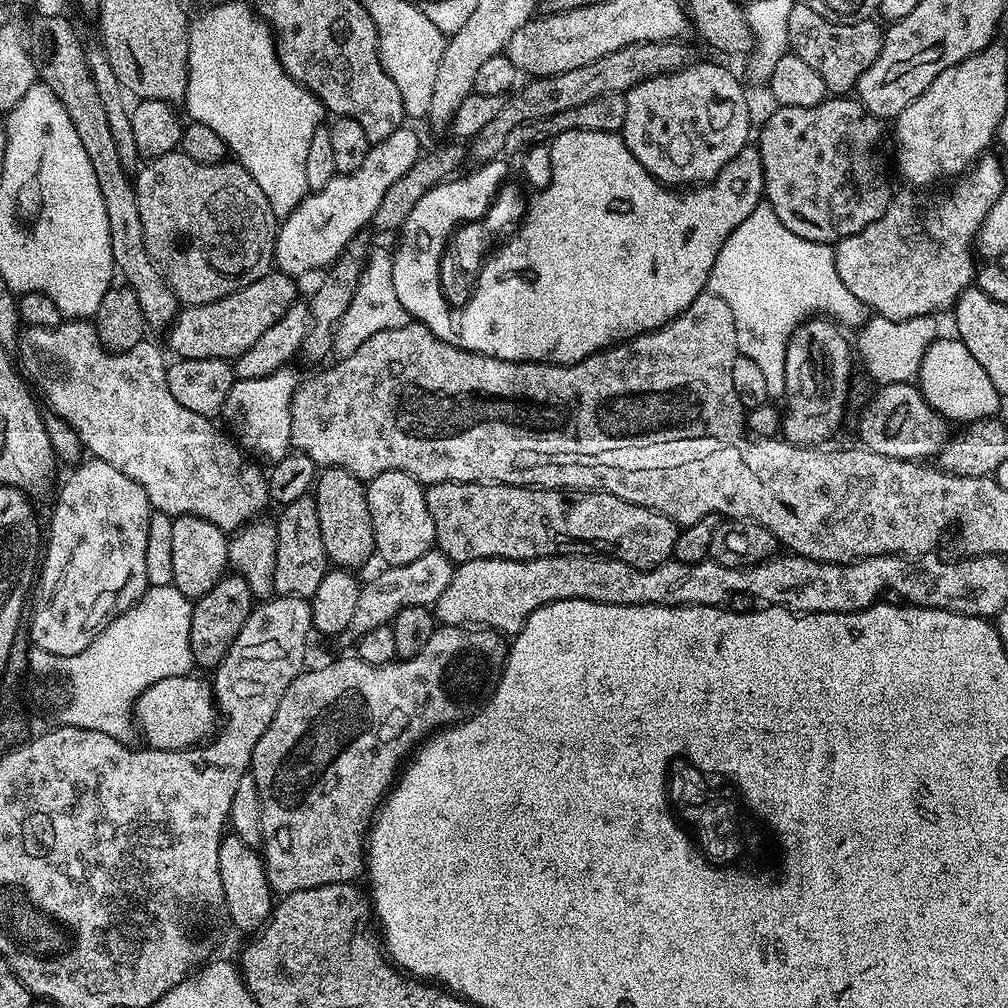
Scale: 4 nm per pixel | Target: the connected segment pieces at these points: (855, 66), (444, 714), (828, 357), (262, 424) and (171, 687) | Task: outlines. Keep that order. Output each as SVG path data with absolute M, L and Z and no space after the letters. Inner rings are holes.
M807 2L793 3L790 10L789 49L826 82L829 93L848 94L855 89L858 78L880 57L884 45L884 32L876 25L875 19L839 24L814 14Z
M450 624L447 626L437 627L434 634L430 634L430 642L426 642L426 646L422 646L422 650L418 650L418 654L413 660L395 659L390 664L382 666L370 666L366 662L362 662L355 655L349 654L341 660L332 660L329 664L324 664L321 668L309 667L307 670L298 674L298 678L294 678L294 682L290 682L290 686L286 686L286 694L282 694L282 702L278 702L278 710L274 710L274 718L270 721L270 726L266 726L266 734L262 734L262 738L258 738L258 746L254 746L254 754L252 755L252 766L250 775L254 778L256 789L258 790L258 798L260 799L260 839L262 841L262 855L264 858L264 869L266 870L266 878L270 882L273 893L280 896L289 896L298 890L314 890L314 886L326 886L327 884L347 884L355 881L355 876L363 877L366 872L366 837L369 827L372 823L373 816L376 815L376 809L384 802L385 796L390 791L390 785L397 779L398 773L401 771L402 765L405 763L406 757L423 741L425 738L433 735L437 730L443 730L451 725L459 724L461 720L466 720L473 716L474 713L480 711L484 706L485 700L496 691L496 683L500 681L500 673L504 671L504 659L508 656L509 641L505 639L501 633L496 632L492 628L482 628L479 626L465 626L462 624Z
M819 314L803 320L790 334L786 346L784 396L788 409L782 412L782 436L787 443L824 446L840 428L848 408L848 383L852 380L854 348L844 337L845 329Z
M292 366L280 368L274 374L266 374L266 378L233 379L230 394L226 394L222 417L224 416L225 425L233 424L236 427L235 435L241 449L249 453L257 452L261 456L259 459L268 460L267 462L278 461L290 451L292 399L297 387L298 379L296 380L296 372Z
M196 674L162 678L154 682L136 699L134 724L144 735L143 743L150 748L194 748L203 744L217 731L218 709L212 695L212 685L207 679L199 680Z

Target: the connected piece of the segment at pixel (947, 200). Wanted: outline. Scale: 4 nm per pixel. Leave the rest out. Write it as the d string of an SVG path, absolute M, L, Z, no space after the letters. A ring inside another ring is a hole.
M985 154L973 163L966 178L957 179L953 183L957 184L949 192L932 192L936 190L897 191L892 197L892 201L886 206L886 214L882 214L882 218L870 222L870 226L866 226L858 234L848 236L845 240L841 240L835 245L834 251L836 254L836 265L838 266L838 278L842 278L846 290L850 290L850 294L854 294L854 298L861 300L875 315L885 316L887 320L909 320L919 316L936 316L940 314L943 308L951 309L955 305L956 299L973 283L974 263L972 264L972 252L974 256L974 245L977 243L980 227L986 218L986 214L990 214L990 206L994 206L994 202L998 202L998 198L1006 191L1003 167L1005 168L1005 165L1002 163L999 155Z

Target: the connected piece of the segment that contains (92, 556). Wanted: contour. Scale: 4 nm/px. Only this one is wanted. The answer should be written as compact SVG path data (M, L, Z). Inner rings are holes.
M95 458L86 460L73 467L77 468L65 478L56 496L52 521L46 524L46 547L42 552L34 595L30 600L32 621L26 624L31 643L55 656L73 656L86 650L101 625L117 609L131 608L150 587L148 531L152 528L154 509L146 498L146 490L142 490L134 478L126 478L122 470L114 470L114 466L106 461Z

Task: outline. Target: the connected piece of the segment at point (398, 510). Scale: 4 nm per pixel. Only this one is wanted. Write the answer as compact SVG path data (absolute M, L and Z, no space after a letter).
M383 472L367 481L366 498L374 526L375 555L381 556L385 565L402 566L436 548L434 518L430 518L424 489L425 485L405 472Z

